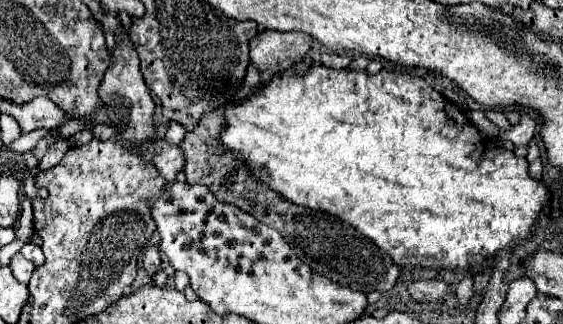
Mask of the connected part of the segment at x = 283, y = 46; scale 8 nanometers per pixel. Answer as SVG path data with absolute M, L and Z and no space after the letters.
M264 30L250 40L250 58L260 72L270 70L276 74L300 62L310 50L310 44L312 38L304 32Z

